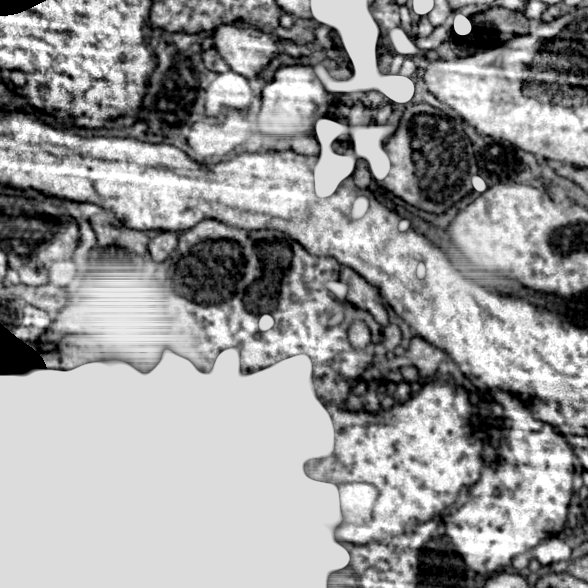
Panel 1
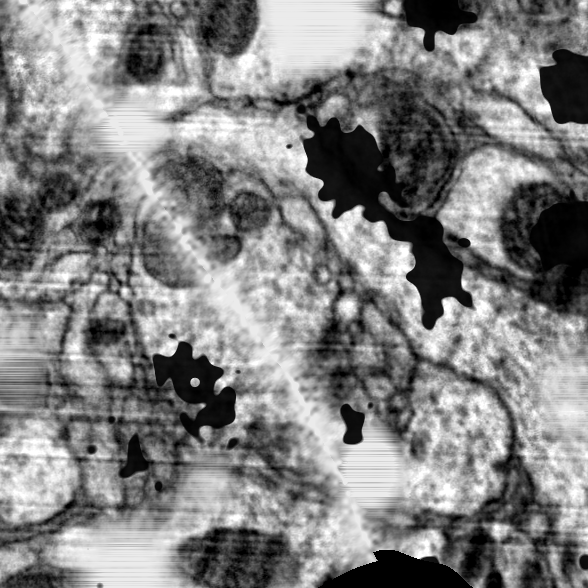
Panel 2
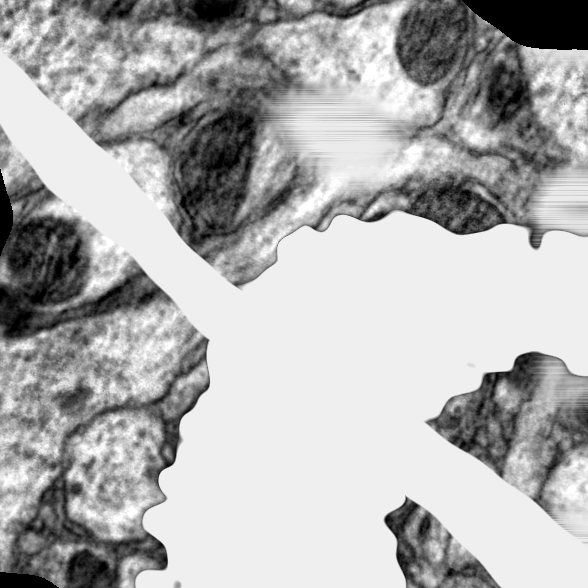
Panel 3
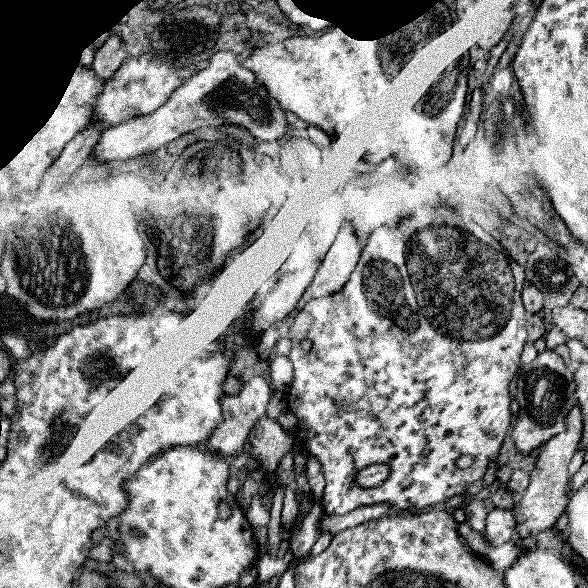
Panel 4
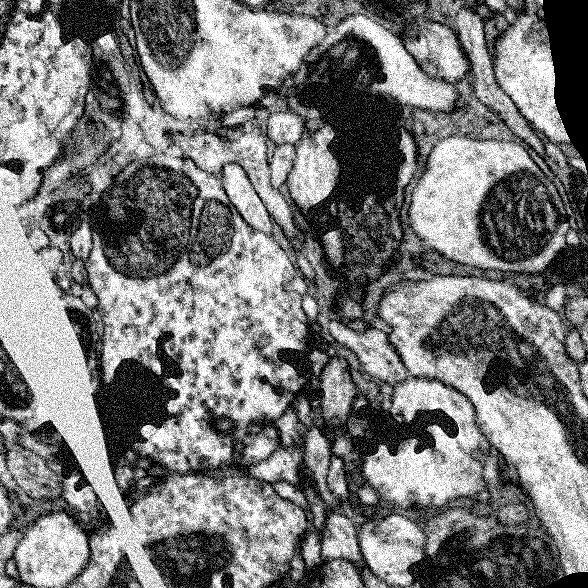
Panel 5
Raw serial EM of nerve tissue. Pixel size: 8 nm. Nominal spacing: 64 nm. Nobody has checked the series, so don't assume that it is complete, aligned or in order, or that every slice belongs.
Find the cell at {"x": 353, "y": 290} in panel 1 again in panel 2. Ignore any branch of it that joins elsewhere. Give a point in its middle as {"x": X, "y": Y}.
{"x": 299, "y": 217}

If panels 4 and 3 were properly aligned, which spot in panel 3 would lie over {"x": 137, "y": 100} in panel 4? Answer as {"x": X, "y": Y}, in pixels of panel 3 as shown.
{"x": 159, "y": 66}

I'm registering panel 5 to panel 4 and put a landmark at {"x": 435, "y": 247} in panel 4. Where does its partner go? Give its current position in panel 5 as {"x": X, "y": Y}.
{"x": 164, "y": 190}

